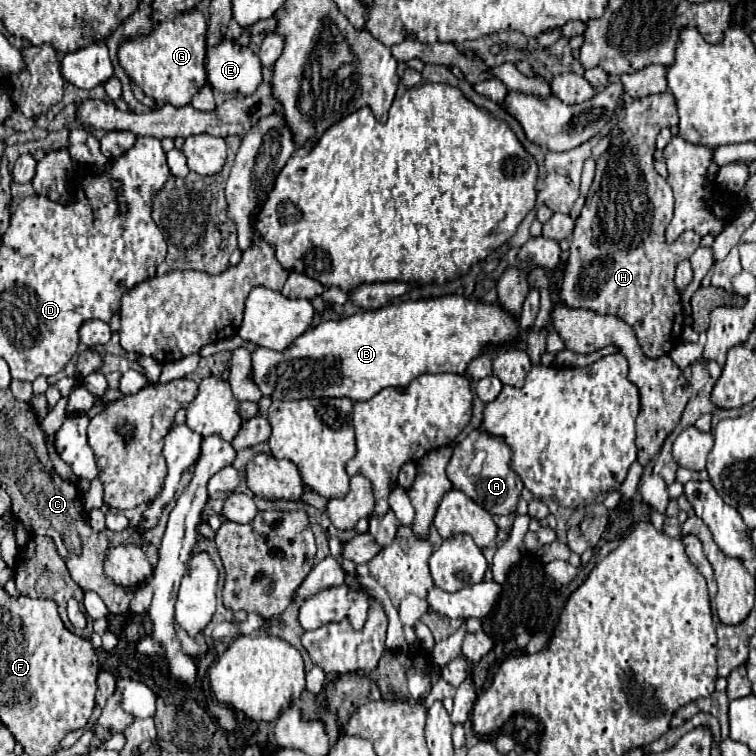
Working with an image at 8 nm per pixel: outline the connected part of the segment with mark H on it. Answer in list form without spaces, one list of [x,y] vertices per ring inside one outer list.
[[[665,91],[643,99],[623,103],[625,119],[621,119],[611,131],[611,147],[597,159],[595,179],[589,187],[585,207],[575,221],[573,239],[569,247],[569,259],[565,265],[563,287],[559,301],[567,301],[575,309],[591,309],[597,315],[615,315],[629,323],[639,339],[639,345],[647,357],[669,355],[683,333],[683,309],[681,295],[675,287],[675,267],[679,261],[689,259],[701,243],[695,231],[685,231],[671,245],[665,241],[665,227],[673,217],[673,193],[667,181],[653,169],[655,163],[655,139],[663,127],[675,127],[679,117],[675,111],[675,97]]]

